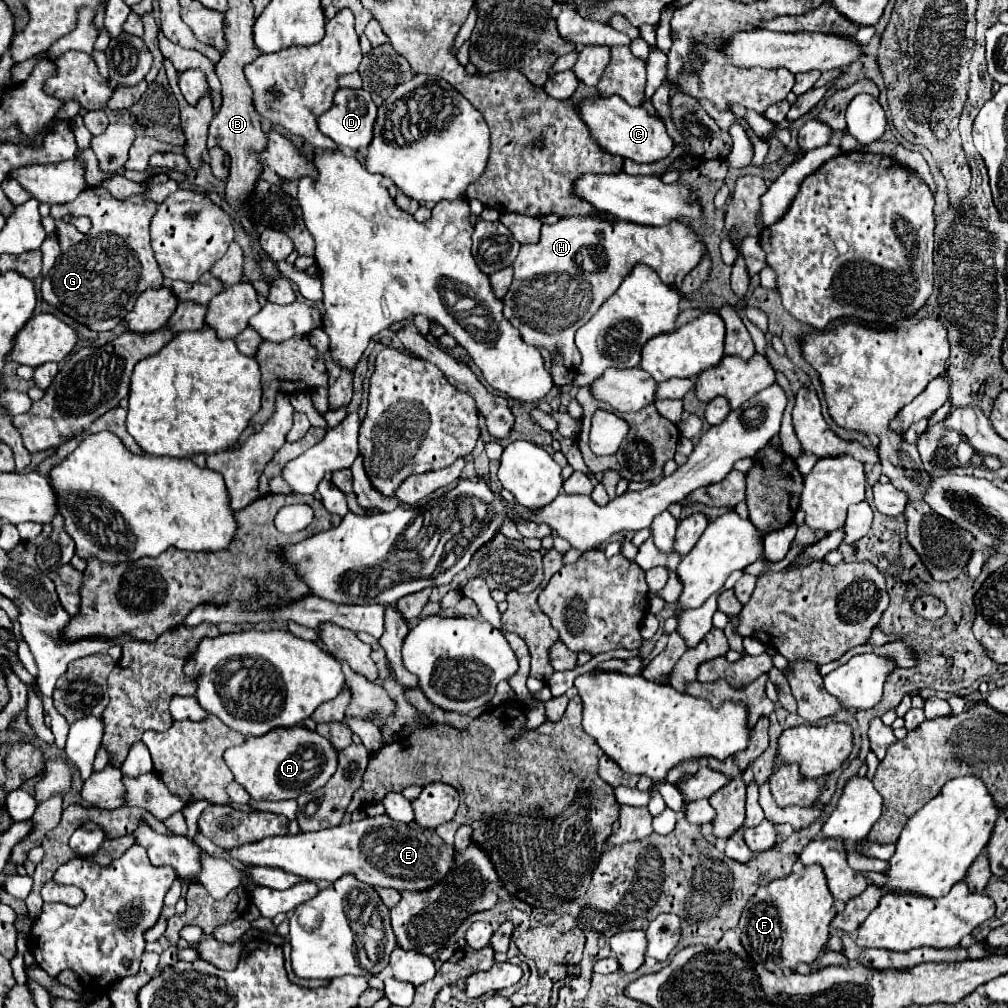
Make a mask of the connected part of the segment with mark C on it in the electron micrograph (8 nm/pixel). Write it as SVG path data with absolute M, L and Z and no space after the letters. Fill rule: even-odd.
M617 95L613 97L595 97L595 101L587 99L579 107L581 119L591 127L591 135L599 141L599 145L623 159L631 159L635 163L657 163L669 157L673 151L673 139L669 139L665 125L659 117L651 117L643 107L631 107Z

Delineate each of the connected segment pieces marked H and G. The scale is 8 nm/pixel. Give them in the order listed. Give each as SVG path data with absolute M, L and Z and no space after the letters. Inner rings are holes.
M587 215L587 217L561 217L553 225L541 227L541 241L537 245L521 245L521 251L513 263L515 275L513 283L503 297L505 303L505 317L511 321L513 327L519 329L525 343L535 345L547 351L559 351L563 355L565 367L577 369L581 363L579 349L575 347L575 333L581 325L585 325L597 309L603 305L607 297L611 297L621 281L631 273L637 263L651 267L665 285L675 289L681 287L683 277L687 275L706 252L702 238L692 235L693 229L683 225L681 221L667 223L667 227L643 227L637 223L627 223L623 219L609 219L605 215Z
M87 187L75 201L51 205L61 255L43 277L43 301L77 323L87 325L91 331L111 331L115 321L121 321L133 309L137 297L145 289L159 289L163 285L163 275L149 245L149 223L155 211L157 205L141 195L115 199L103 187ZM79 215L91 221L87 233L79 233L69 223L69 217Z

